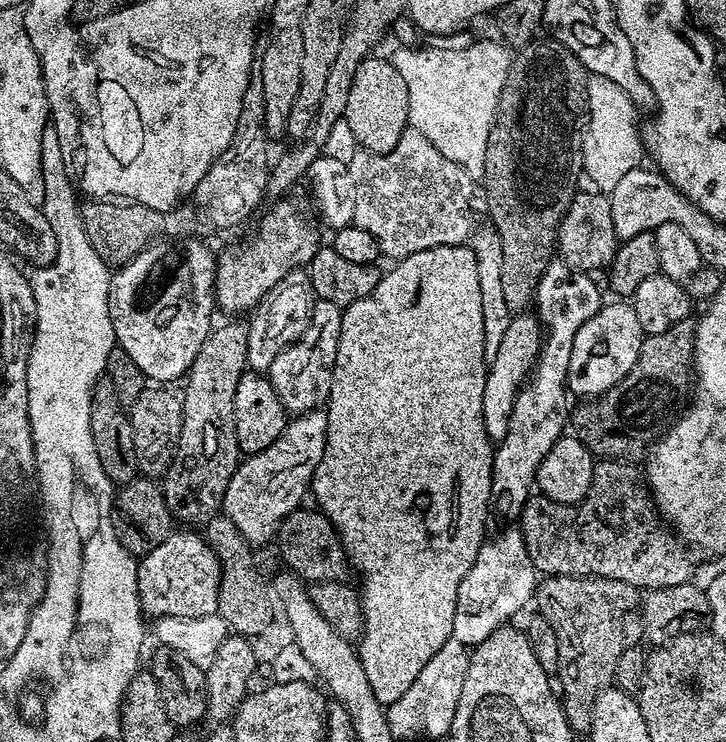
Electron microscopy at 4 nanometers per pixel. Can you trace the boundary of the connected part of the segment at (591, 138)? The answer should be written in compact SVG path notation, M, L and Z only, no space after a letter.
M589 75L588 78L588 119L584 126L584 141L582 142L583 175L589 180L593 189L604 194L611 194L614 186L630 170L641 167L645 159L646 149L641 131L636 130L638 113L630 98L622 94L610 78Z

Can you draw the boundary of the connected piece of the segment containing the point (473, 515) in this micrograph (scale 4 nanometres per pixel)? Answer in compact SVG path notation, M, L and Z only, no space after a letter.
M464 244L438 246L418 254L410 254L399 261L397 268L385 271L372 293L342 312L342 334L338 338L338 358L334 362L334 378L330 386L326 411L326 450L322 462L312 475L311 495L316 495L315 507L336 527L344 542L344 552L353 569L361 572L358 584L360 606L364 615L364 633L358 641L358 655L374 698L387 706L402 698L406 690L419 678L423 666L444 643L452 638L455 603L458 586L471 564L478 557L479 548L486 541L484 523L488 520L492 502L492 453L482 422L482 390L486 390L489 361L484 355L481 291L474 250Z

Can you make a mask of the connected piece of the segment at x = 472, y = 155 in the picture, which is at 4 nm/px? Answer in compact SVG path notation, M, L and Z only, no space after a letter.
M480 40L465 48L400 46L390 56L398 74L406 78L410 94L409 125L422 133L447 160L466 170L474 182L484 179L486 142L496 122L498 98L513 61L509 49L493 40Z

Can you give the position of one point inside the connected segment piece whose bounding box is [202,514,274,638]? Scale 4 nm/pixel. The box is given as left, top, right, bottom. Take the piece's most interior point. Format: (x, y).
(244, 602)

